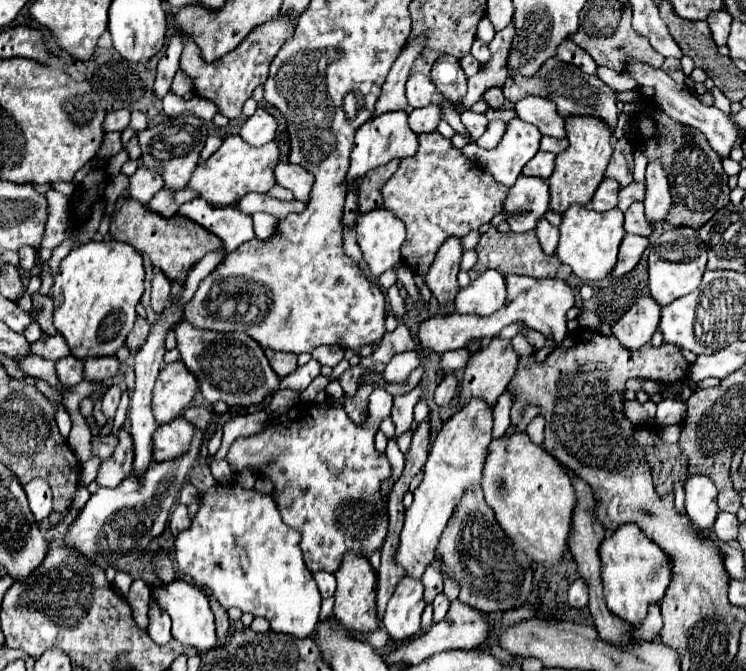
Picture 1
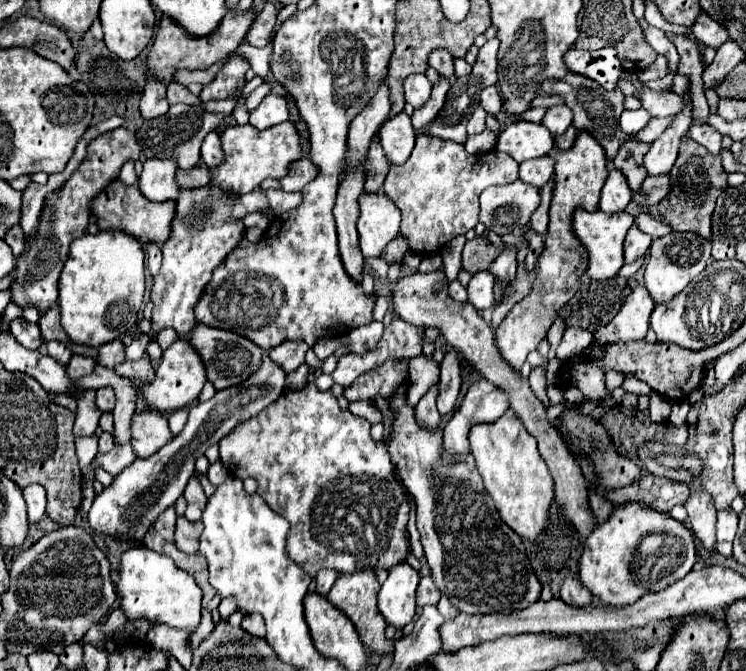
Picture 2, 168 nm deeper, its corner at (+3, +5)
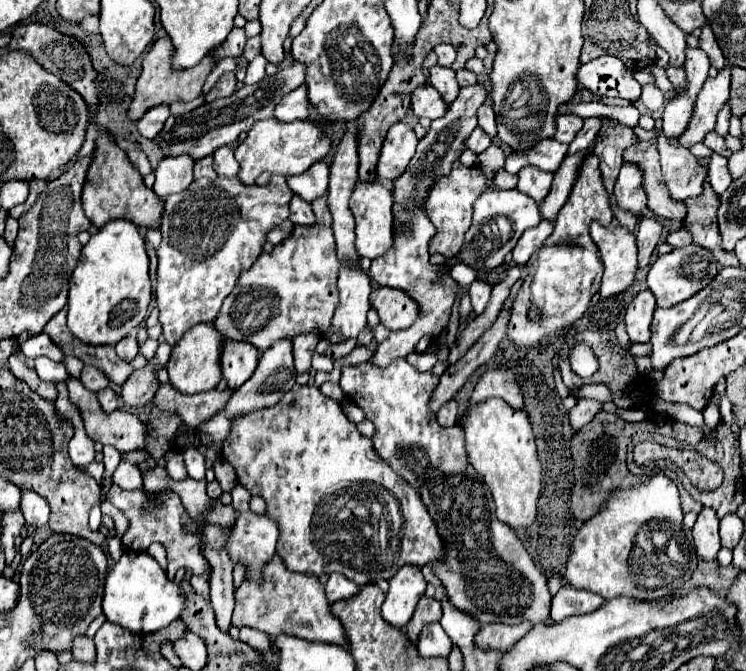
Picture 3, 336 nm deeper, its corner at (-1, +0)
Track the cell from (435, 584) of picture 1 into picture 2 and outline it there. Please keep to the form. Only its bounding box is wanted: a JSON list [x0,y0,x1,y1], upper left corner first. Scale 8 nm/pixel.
[416,575,440,607]

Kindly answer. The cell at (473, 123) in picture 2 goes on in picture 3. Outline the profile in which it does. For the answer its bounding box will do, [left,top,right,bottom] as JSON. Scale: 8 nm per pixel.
[466,128,492,154]

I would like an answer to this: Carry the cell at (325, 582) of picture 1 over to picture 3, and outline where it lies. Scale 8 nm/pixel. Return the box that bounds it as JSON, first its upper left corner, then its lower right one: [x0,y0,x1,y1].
[326,572,358,604]

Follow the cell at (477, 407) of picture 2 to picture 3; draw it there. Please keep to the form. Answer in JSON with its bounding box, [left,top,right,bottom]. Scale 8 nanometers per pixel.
[470,370,524,408]

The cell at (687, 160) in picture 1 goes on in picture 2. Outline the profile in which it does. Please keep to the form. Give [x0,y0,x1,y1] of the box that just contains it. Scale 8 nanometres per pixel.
[658,137,728,239]

